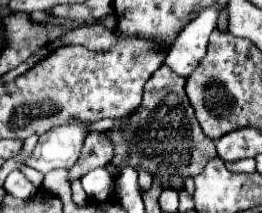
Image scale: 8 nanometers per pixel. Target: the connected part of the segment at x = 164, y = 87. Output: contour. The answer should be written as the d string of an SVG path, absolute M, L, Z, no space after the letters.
M162 65L146 83L144 87L144 99L138 111L128 117L128 121L120 127L114 127L108 131L112 143L114 143L114 163L116 165L130 165L134 169L144 167L152 175L162 175L164 181L168 175L182 175L182 177L196 177L202 173L204 165L216 157L214 141L208 139L196 119L174 119L174 93L184 91L186 79L174 75L174 71L166 65Z

